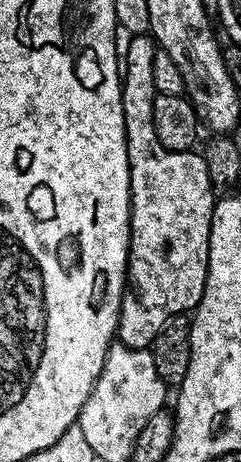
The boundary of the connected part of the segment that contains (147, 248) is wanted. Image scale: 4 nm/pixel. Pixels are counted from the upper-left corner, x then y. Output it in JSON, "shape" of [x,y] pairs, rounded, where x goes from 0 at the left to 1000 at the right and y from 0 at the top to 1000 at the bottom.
{"shape":[[[548,76],[527,87],[531,100],[506,106],[498,203],[539,361],[548,519],[531,526],[531,587],[481,729],[523,751],[614,755],[710,686],[809,671],[838,647],[863,602],[888,411],[826,329],[710,331],[656,310],[631,273],[631,234],[651,206],[639,119],[656,100],[614,76]]]}

